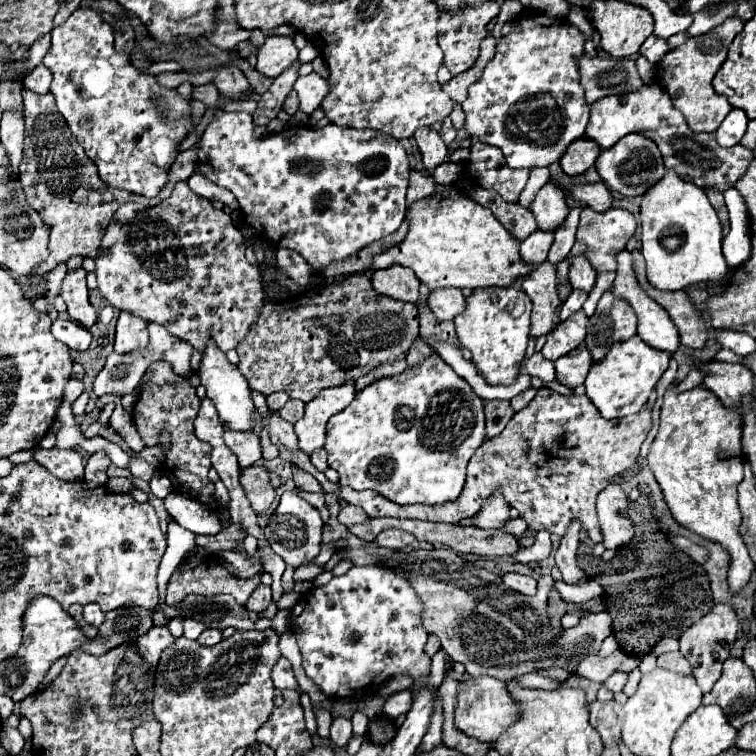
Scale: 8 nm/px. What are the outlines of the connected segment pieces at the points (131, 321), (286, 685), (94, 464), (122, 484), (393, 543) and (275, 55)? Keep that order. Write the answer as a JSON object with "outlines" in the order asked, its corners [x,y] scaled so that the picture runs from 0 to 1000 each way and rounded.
{"outlines":[[[[160,413],[155,421],[152,466],[168,468],[168,466],[179,466],[184,460],[194,460],[194,455],[197,455],[194,426],[187,421],[179,421],[168,413]]],[[[369,870],[369,876],[364,878],[358,894],[361,894],[364,910],[369,910],[369,913],[393,913],[393,907],[396,907],[380,870]]],[[[139,598],[120,601],[120,606],[115,608],[115,616],[112,616],[112,638],[118,646],[128,646],[128,643],[139,640],[142,616],[144,616],[144,606],[139,603]]],[[[144,632],[142,646],[152,653],[173,653],[179,648],[179,643],[171,632]]],[[[512,698],[504,706],[499,706],[496,717],[507,725],[520,725],[520,728],[530,728],[536,722],[541,722],[549,712],[541,704],[533,704],[528,698]]],[[[353,48],[353,53],[340,66],[340,93],[348,101],[369,101],[385,82],[393,79],[393,63],[385,50]]]]}

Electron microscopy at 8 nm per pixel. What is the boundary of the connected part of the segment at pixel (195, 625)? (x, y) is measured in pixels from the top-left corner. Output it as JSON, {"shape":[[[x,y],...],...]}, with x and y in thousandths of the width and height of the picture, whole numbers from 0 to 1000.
{"shape":[[[250,786],[237,799],[231,799],[231,804],[234,804],[234,817],[242,823],[242,841],[250,847],[261,847],[271,831],[295,833],[300,828],[311,828],[313,833],[335,833],[335,823],[327,817],[327,807],[319,799],[313,799],[308,788],[300,786],[287,786],[287,788]]]}

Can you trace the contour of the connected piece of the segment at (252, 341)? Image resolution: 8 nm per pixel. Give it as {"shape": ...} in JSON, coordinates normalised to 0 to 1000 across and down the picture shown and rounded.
{"shape":[[[464,362],[459,365],[454,373],[440,373],[430,381],[422,381],[422,384],[406,384],[406,386],[398,386],[398,389],[390,389],[380,397],[353,397],[340,418],[340,426],[332,431],[332,439],[313,455],[313,468],[316,468],[316,489],[319,495],[327,500],[332,516],[340,516],[351,524],[361,521],[361,519],[369,519],[369,516],[377,516],[385,526],[393,526],[393,529],[401,529],[401,532],[411,532],[427,513],[435,513],[435,511],[448,511],[448,508],[456,508],[462,503],[472,503],[478,497],[483,497],[485,492],[491,492],[493,487],[501,487],[507,481],[520,481],[520,479],[528,479],[528,476],[536,476],[544,455],[554,447],[554,415],[552,415],[552,405],[544,402],[544,399],[522,399],[507,389],[499,389],[491,378],[491,370],[483,365],[483,362]]]}

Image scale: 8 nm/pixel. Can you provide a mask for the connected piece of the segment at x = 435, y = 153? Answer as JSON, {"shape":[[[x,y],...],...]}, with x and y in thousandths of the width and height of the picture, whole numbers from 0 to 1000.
{"shape":[[[554,169],[549,177],[546,177],[552,193],[554,193],[554,201],[560,206],[560,220],[562,220],[562,228],[573,230],[573,225],[591,212],[594,206],[594,198],[591,193],[586,190],[583,180],[570,172],[570,169]]]}

